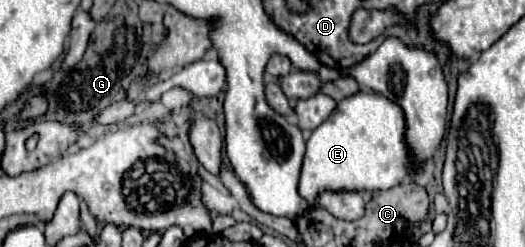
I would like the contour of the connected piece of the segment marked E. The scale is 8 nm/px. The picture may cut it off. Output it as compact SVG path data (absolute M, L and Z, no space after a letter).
M373 93L353 95L351 99L343 99L337 109L329 115L325 123L321 123L307 141L307 153L303 159L301 169L301 181L299 181L299 193L309 203L309 207L317 205L317 197L323 191L387 191L399 183L403 183L409 177L409 169L405 169L405 161L409 159L409 151L403 139L405 131L405 119L399 105L391 103L389 99Z

